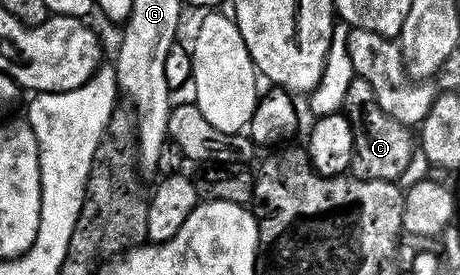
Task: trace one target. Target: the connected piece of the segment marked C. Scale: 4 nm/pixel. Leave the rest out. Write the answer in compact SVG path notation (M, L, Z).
M354 76L351 84L347 87L347 96L343 113L351 124L351 132L355 136L353 145L353 159L349 165L352 177L359 180L383 180L384 182L397 182L400 174L413 162L413 150L415 154L415 134L410 127L399 124L399 120L391 120L383 108L379 108L379 100L375 100L375 92L367 80Z

